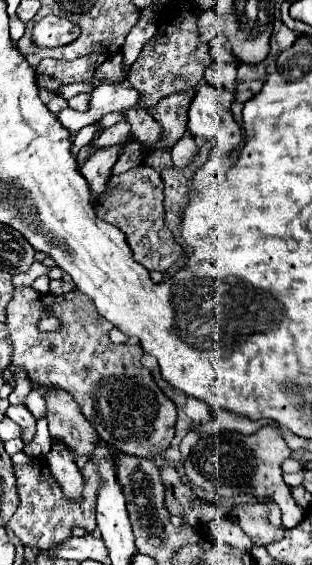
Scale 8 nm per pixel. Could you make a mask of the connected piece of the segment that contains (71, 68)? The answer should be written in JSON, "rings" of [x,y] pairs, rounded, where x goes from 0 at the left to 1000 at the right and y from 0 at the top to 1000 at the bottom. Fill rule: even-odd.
{"rings":[[[282,96],[263,103],[244,103],[231,110],[212,106],[135,106],[135,113],[115,124],[122,145],[135,145],[135,156],[154,163],[179,163],[192,149],[224,145],[308,145],[308,120],[321,113],[314,96]]]}

